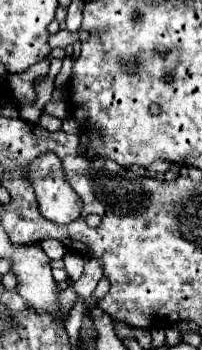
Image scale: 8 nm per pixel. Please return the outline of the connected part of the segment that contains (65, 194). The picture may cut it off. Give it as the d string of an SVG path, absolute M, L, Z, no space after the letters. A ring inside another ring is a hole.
M54 152L39 156L26 168L26 178L34 188L40 214L54 224L70 224L82 212L82 200L66 184L60 160Z

